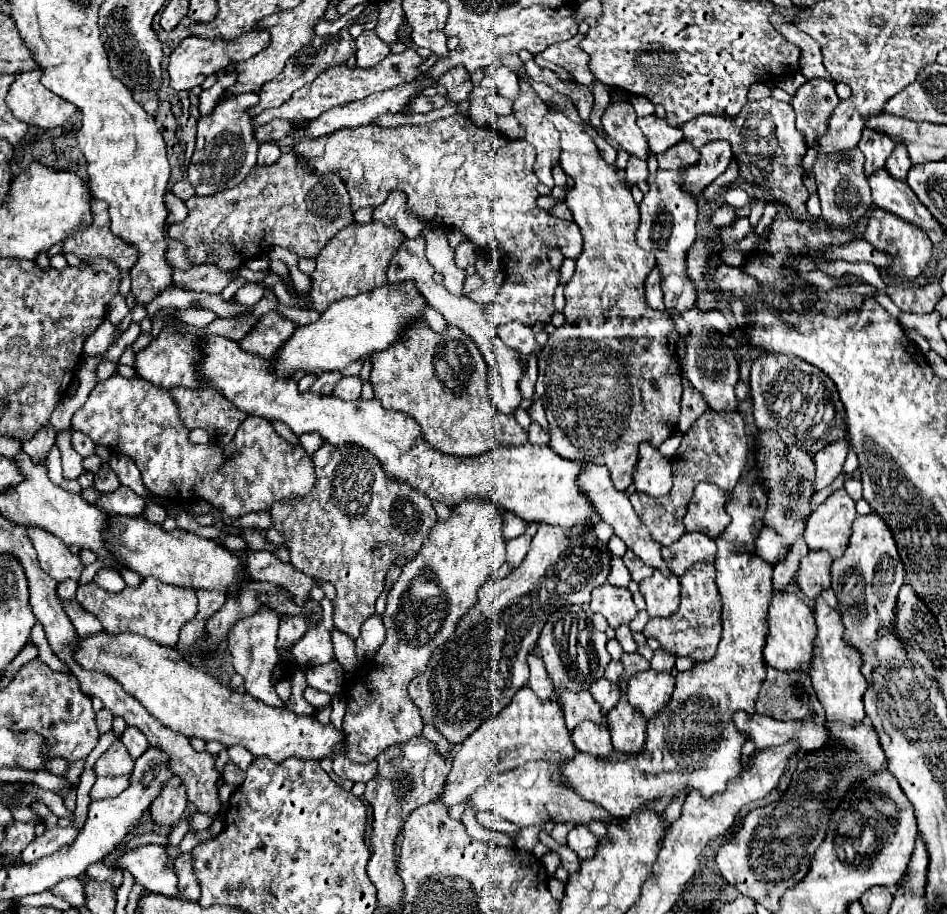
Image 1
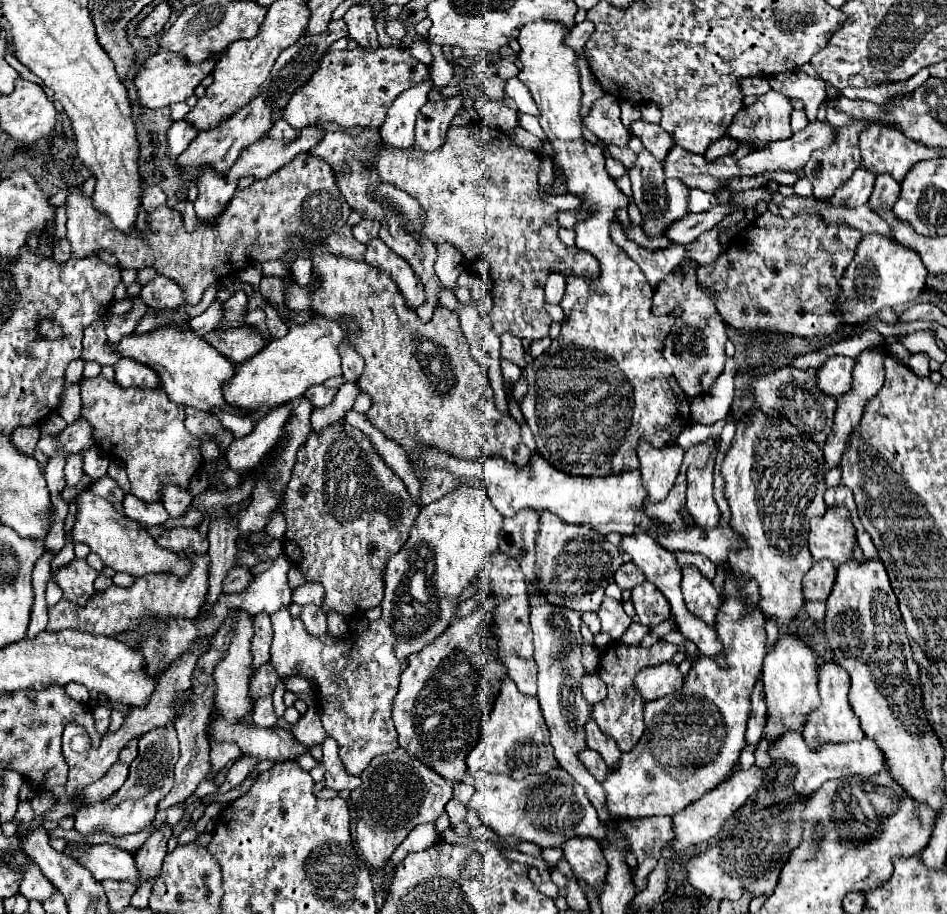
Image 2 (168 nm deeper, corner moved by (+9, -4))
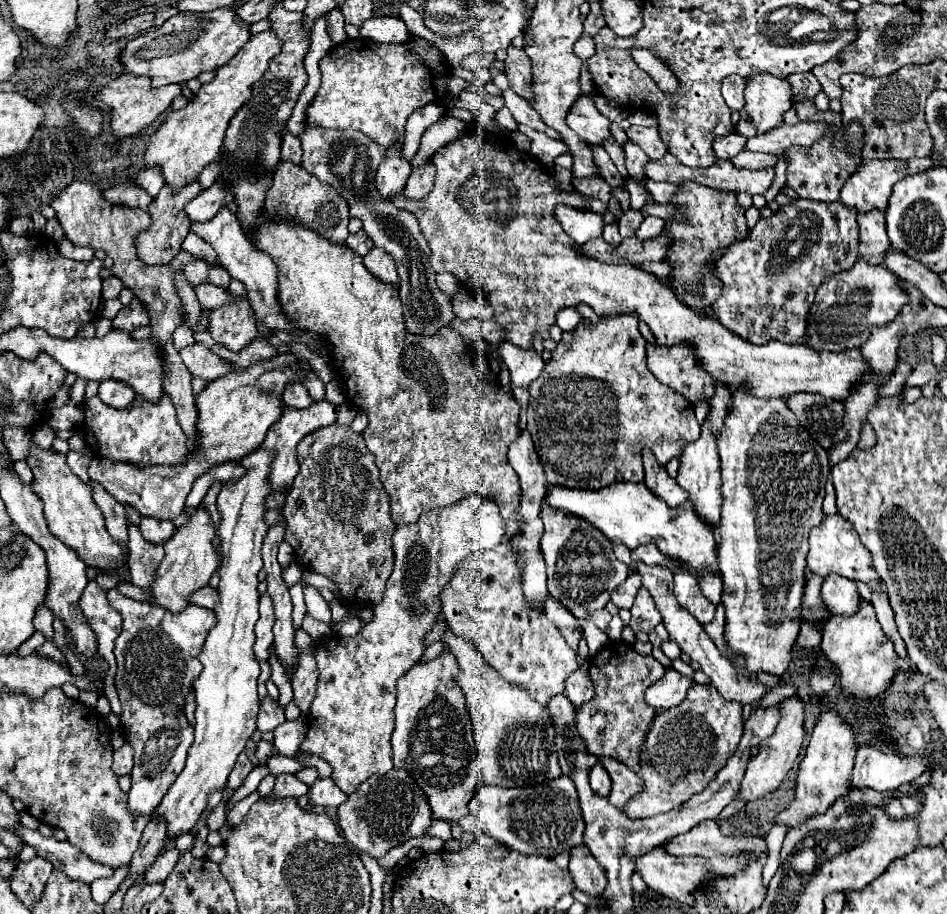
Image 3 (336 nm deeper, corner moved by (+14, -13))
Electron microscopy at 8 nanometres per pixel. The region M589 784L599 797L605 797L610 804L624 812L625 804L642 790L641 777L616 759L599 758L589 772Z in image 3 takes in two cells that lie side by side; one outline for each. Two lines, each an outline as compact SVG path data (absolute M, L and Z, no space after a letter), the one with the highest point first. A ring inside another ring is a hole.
M599 758L599 762L604 766L604 770L608 772L612 780L608 801L613 807L624 812L625 804L628 804L632 796L641 793L641 777L638 776L637 772L631 771L616 759Z
M600 762L596 763L589 772L589 784L592 791L596 792L599 797L610 796L612 780Z

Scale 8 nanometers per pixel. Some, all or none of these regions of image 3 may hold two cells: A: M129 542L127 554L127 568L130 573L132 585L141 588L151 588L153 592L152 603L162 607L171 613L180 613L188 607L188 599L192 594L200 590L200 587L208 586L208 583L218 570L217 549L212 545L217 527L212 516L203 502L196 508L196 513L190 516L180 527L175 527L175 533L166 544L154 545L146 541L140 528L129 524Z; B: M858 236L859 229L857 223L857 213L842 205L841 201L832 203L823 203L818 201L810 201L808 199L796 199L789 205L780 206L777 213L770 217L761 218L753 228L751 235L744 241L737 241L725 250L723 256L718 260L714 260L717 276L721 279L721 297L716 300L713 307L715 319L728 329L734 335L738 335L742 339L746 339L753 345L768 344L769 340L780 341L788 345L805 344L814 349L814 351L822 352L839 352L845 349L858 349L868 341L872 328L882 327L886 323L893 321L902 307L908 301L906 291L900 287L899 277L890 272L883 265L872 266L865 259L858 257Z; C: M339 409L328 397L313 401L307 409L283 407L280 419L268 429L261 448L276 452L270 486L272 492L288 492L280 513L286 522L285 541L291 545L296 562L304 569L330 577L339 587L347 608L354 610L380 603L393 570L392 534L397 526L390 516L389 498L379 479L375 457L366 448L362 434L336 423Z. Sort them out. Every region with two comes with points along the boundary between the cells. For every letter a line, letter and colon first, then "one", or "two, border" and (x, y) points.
A: two, border (164, 544), (164, 553), (156, 567), (156, 576), (150, 585), (151, 587)
B: two, border (859, 258), (848, 270), (829, 276), (817, 288), (806, 316), (807, 338), (805, 343)
C: two, border (335, 422), (312, 430), (297, 444), (296, 459), (299, 469), (288, 491)

